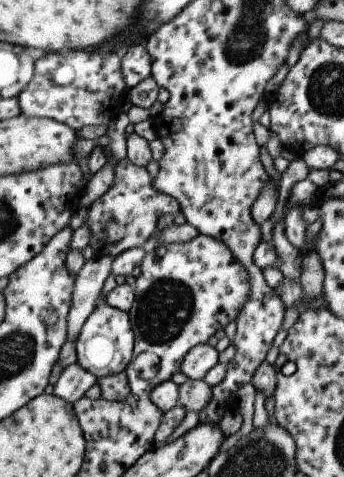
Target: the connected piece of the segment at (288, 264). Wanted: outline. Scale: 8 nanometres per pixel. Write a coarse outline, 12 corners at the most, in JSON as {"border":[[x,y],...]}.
{"border":[[283,219],[271,228],[279,269],[284,278],[296,280],[301,272],[300,253],[286,239]]}

